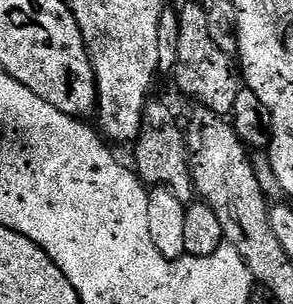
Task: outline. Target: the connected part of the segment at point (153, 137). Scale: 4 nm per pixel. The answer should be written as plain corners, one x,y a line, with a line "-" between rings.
156,102
145,105
145,117
133,150
132,163
137,175
146,185
171,190
175,198
186,202
194,199
193,173
189,166
189,150
185,147
185,132
182,125
181,128
177,125
177,120
167,105

